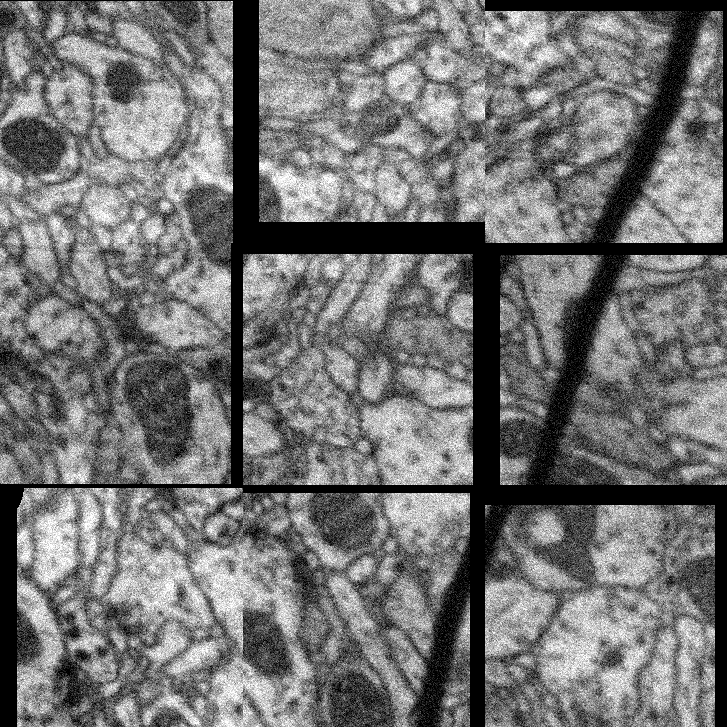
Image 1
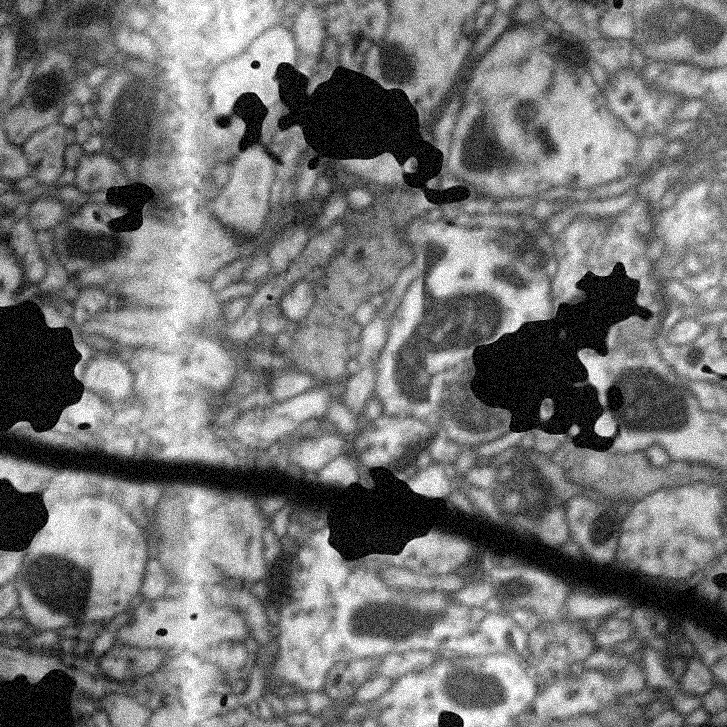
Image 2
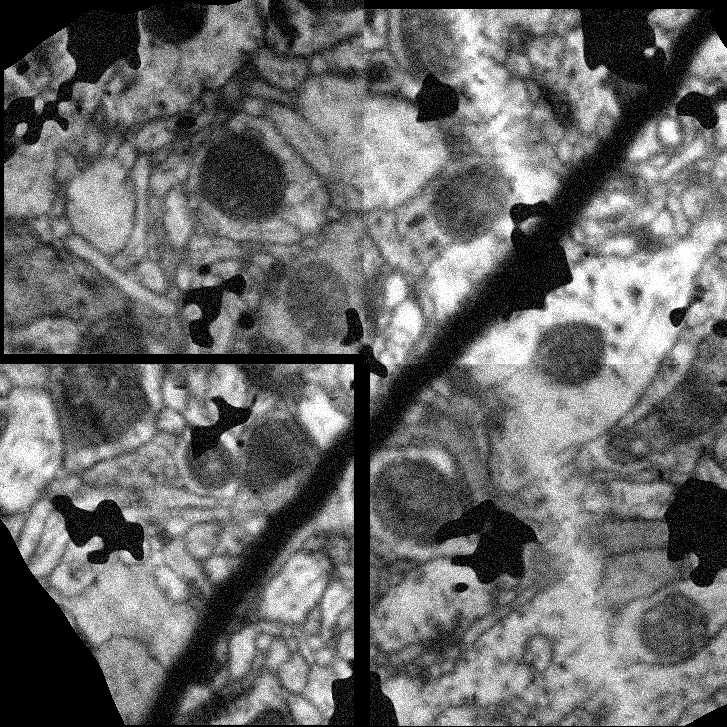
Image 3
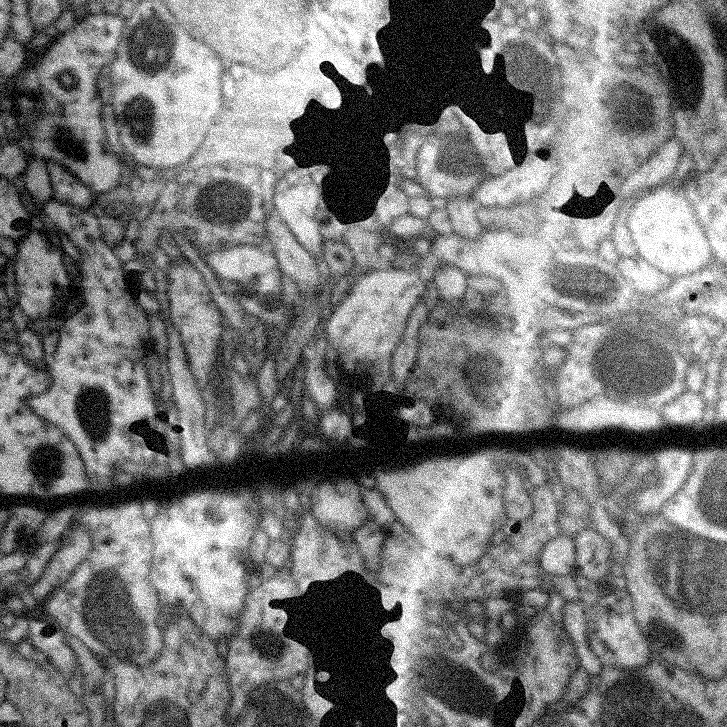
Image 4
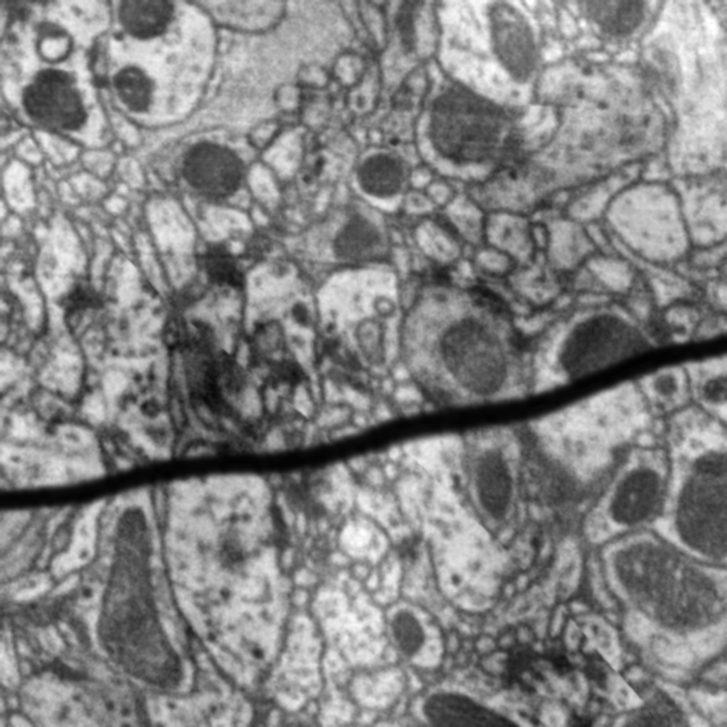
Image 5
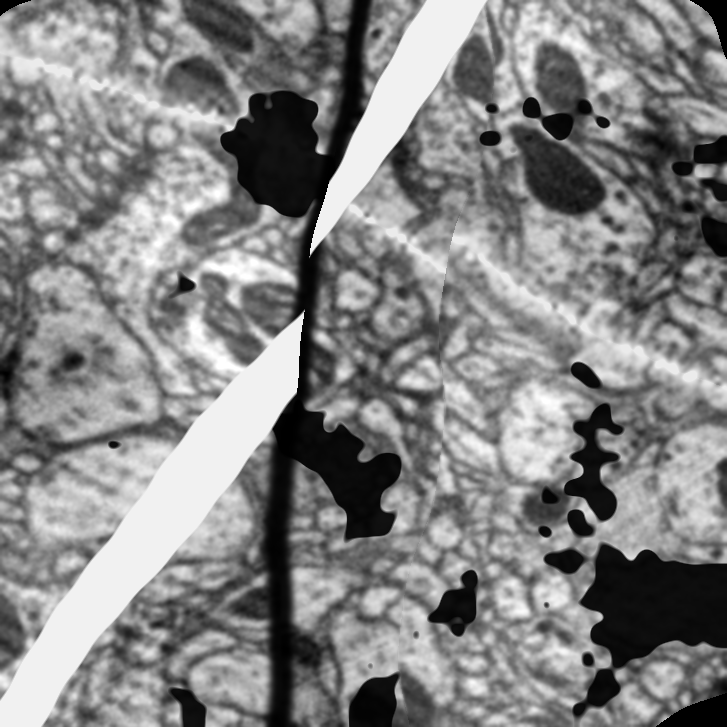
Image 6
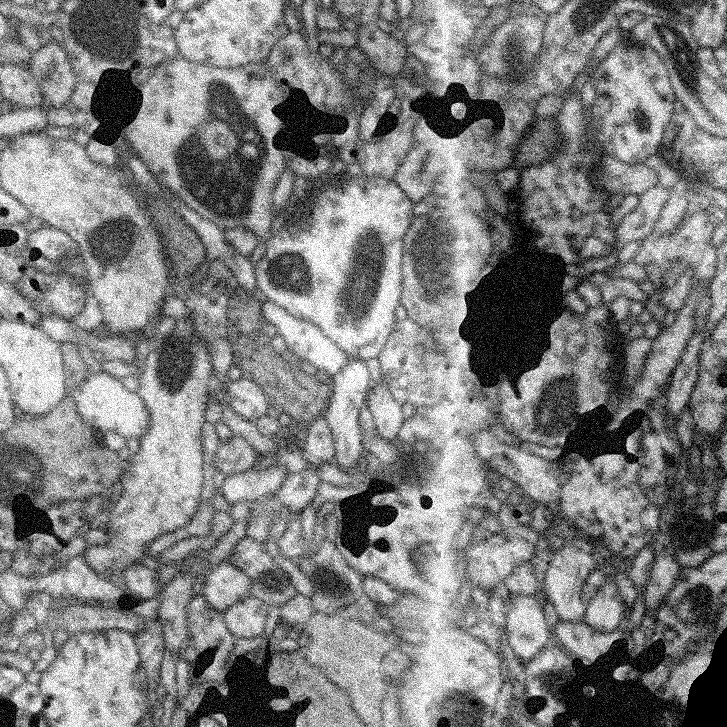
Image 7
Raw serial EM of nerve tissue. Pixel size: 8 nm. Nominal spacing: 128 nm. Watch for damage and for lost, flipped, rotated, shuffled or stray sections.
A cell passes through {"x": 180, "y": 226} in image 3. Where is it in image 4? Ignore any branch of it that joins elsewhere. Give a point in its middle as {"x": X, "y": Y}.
{"x": 642, "y": 276}

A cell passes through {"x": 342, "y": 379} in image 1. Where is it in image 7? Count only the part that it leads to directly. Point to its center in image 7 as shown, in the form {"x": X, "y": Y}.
{"x": 387, "y": 414}

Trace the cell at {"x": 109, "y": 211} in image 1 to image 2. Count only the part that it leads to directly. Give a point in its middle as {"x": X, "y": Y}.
{"x": 167, "y": 623}

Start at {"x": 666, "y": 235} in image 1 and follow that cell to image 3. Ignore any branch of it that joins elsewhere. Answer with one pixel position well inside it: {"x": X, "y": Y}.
{"x": 99, "y": 209}

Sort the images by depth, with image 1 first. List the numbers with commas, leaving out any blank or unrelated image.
1, 7, 2, 6, 4, 5, 3

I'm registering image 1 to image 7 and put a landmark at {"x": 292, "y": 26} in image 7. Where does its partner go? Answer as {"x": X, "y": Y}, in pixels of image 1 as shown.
{"x": 539, "y": 663}

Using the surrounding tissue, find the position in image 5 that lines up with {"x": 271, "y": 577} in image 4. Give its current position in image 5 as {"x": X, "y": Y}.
{"x": 291, "y": 600}

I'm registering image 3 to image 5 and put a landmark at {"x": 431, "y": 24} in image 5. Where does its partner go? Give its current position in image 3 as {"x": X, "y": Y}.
{"x": 43, "y": 490}

